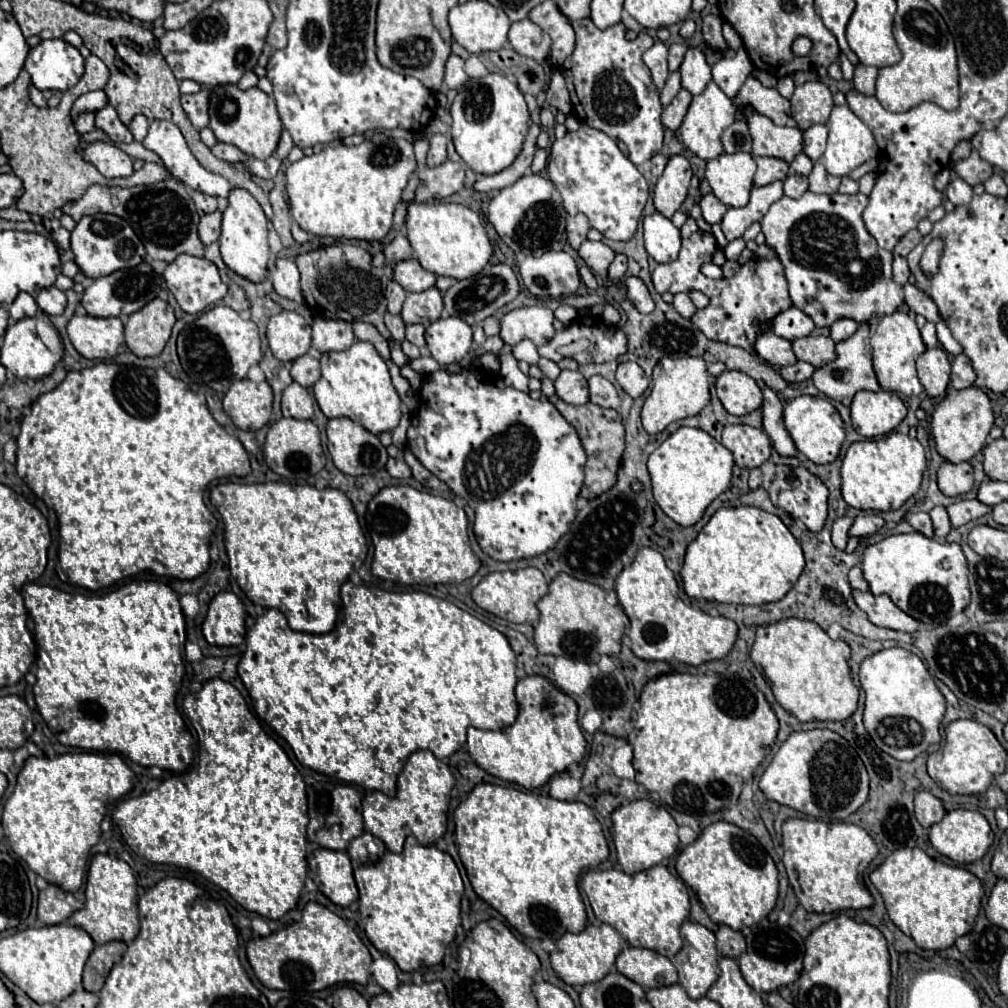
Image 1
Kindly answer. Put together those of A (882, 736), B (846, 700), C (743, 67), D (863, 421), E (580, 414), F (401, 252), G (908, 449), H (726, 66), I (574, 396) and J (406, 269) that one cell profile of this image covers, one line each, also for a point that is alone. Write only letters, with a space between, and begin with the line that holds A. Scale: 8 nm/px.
A
B
C H
D
E
F
G
I
J

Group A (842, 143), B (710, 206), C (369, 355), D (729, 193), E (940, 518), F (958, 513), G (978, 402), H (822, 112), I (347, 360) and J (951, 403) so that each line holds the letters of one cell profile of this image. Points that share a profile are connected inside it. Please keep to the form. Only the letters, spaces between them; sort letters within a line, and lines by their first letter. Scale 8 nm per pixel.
A
B
C I
D
E
F
G J
H

